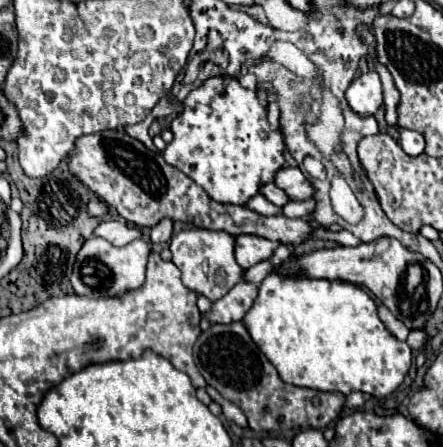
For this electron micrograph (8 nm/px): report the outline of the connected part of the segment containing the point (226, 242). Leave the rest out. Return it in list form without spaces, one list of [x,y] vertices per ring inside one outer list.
[[[186,228],[172,236],[170,240],[172,262],[182,270],[182,282],[192,292],[206,296],[208,300],[222,298],[234,284],[242,278],[244,270],[234,260],[234,236],[222,230],[204,230],[204,228]]]

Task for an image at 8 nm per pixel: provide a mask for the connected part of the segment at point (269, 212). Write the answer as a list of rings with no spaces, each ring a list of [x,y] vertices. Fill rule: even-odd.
[[[260,194],[252,196],[252,198],[246,202],[246,208],[252,210],[252,212],[256,212],[256,214],[260,214],[260,216],[274,216],[274,214],[280,212],[278,206],[274,206],[272,202],[268,202],[268,200],[266,200],[264,196],[260,196]]]

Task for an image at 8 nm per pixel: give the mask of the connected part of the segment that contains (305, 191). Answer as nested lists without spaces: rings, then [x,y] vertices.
[[[282,168],[274,176],[274,184],[286,192],[288,200],[300,202],[312,198],[312,186],[300,168]]]

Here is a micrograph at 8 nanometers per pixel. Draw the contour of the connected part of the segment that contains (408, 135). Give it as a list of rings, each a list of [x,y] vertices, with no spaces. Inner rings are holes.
[[[398,128],[398,144],[402,146],[402,150],[408,154],[408,156],[418,156],[424,152],[424,136],[420,132],[414,132],[414,130],[406,130],[406,128]]]

